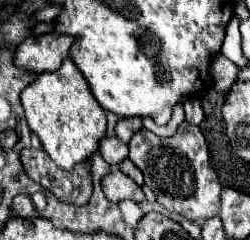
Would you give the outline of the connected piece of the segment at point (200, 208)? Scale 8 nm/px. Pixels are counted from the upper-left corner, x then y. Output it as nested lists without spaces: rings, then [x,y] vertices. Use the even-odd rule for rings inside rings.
[[[184,121],[172,137],[158,137],[152,131],[140,129],[132,135],[128,147],[130,161],[142,171],[144,185],[156,193],[156,199],[162,207],[194,223],[218,215],[222,185],[210,165],[208,143],[198,125]]]

